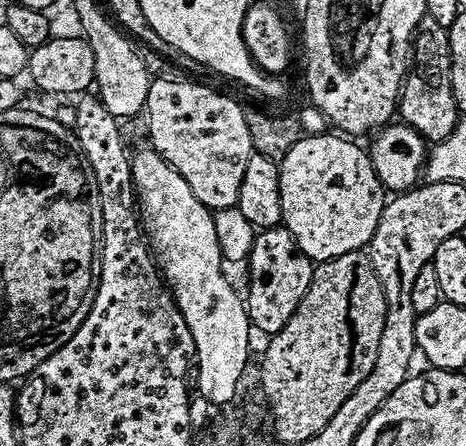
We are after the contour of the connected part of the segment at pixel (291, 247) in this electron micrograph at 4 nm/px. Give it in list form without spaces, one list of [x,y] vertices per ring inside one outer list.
[[[280,224],[256,233],[249,265],[251,271],[247,274],[247,294],[245,290],[247,316],[258,333],[260,330],[264,336],[276,334],[285,328],[285,324],[289,324],[289,316],[297,312],[297,304],[315,271],[313,260],[301,252],[297,240],[293,240],[286,226]]]

